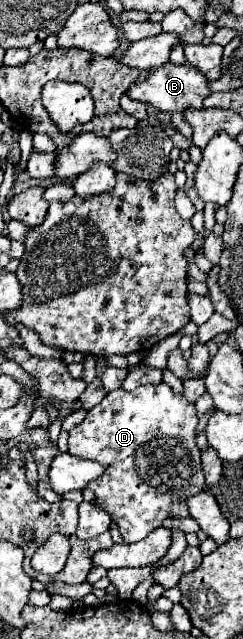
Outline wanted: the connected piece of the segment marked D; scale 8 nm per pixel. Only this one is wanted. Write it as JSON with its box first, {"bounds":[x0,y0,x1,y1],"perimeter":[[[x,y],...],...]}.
{"bounds":[68,383,206,543],"perimeter":[[[160,383],[144,385],[134,391],[116,389],[108,393],[102,399],[102,403],[90,409],[86,419],[70,431],[68,453],[82,459],[98,461],[106,467],[106,473],[92,481],[88,487],[96,493],[96,505],[100,505],[112,515],[126,543],[142,541],[148,533],[162,527],[164,519],[190,517],[186,499],[206,489],[200,465],[200,449],[196,445],[196,425],[196,407],[188,403],[184,397],[174,395],[166,383]]]}

